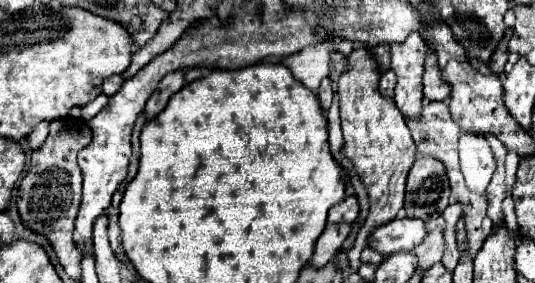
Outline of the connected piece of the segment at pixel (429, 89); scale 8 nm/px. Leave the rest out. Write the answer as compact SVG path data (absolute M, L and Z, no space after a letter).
M428 52L428 58L426 58L426 70L424 70L424 96L432 102L438 102L438 100L446 100L448 98L448 84L444 84L440 80L440 68L436 64L436 56L434 52Z

